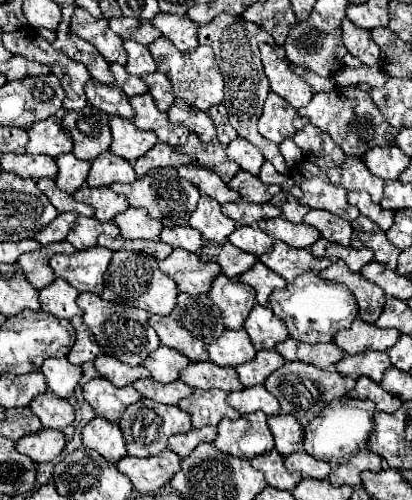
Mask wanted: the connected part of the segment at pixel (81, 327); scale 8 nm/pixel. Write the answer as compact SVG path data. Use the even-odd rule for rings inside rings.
M74 317L70 323L76 329L76 343L72 345L72 349L70 349L66 359L70 363L76 363L76 365L82 365L86 361L94 361L96 355L100 353L100 349L98 349L98 343L94 341L90 329L82 323L80 317Z

